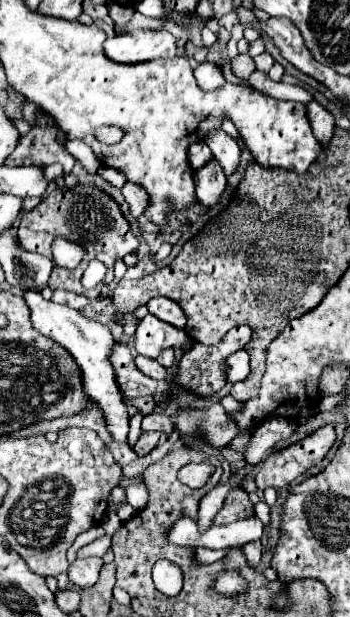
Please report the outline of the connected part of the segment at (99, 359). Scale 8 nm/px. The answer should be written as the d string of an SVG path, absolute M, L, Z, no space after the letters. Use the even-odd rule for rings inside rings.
M27 290L23 294L25 304L31 310L31 324L37 332L41 332L43 336L49 336L51 340L57 340L63 348L67 348L71 352L71 356L77 360L79 368L83 370L83 380L85 380L85 392L91 396L91 400L103 410L105 414L105 424L109 428L109 432L113 434L115 440L127 442L127 434L129 434L129 418L127 418L127 406L121 398L121 392L113 380L113 368L109 368L109 348L113 348L115 340L109 332L107 326L85 318L81 312L69 308L69 306L61 306L55 304L51 300L45 300L37 290Z

